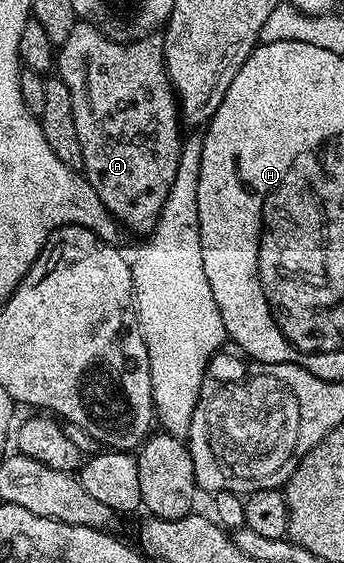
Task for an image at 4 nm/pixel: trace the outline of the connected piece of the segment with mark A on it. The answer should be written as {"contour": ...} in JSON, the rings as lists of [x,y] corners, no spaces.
{"contour":[[[76,22],[69,38],[58,44],[57,77],[69,85],[69,97],[73,97],[73,125],[77,125],[77,141],[81,141],[82,174],[86,175],[89,185],[97,189],[97,197],[105,201],[105,209],[109,209],[114,219],[128,232],[146,236],[155,230],[161,205],[165,205],[165,197],[169,197],[184,141],[184,136],[179,135],[179,100],[167,75],[162,38],[152,33],[132,43],[118,43],[108,39],[95,24]]]}

